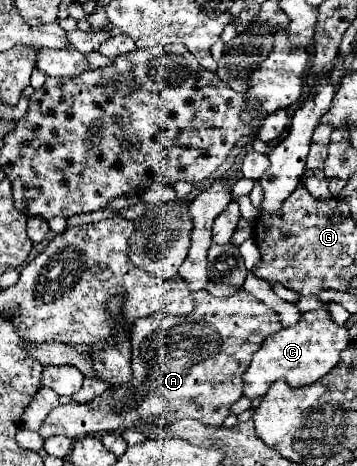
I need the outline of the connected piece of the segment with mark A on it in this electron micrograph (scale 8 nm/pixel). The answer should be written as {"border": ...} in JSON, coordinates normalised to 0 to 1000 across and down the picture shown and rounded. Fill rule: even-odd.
{"border":[[[580,622],[546,627],[546,661],[524,678],[434,674],[417,682],[389,682],[378,691],[378,725],[367,721],[367,790],[373,790],[373,837],[339,837],[311,828],[283,850],[249,867],[171,867],[160,871],[109,918],[120,940],[154,931],[193,931],[193,940],[232,940],[244,931],[283,927],[345,927],[356,918],[401,918],[417,906],[457,906],[473,914],[507,897],[552,897],[580,914],[619,914],[647,888],[647,871],[681,850],[686,820],[681,803],[697,790],[703,764],[731,747],[742,725],[787,708],[782,682],[737,648],[697,635],[697,627],[669,622],[641,639],[602,639]]]}

